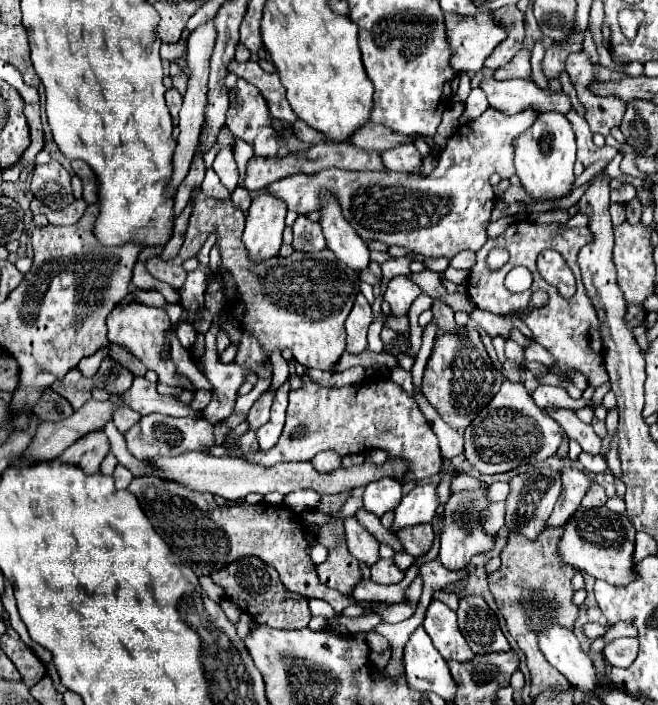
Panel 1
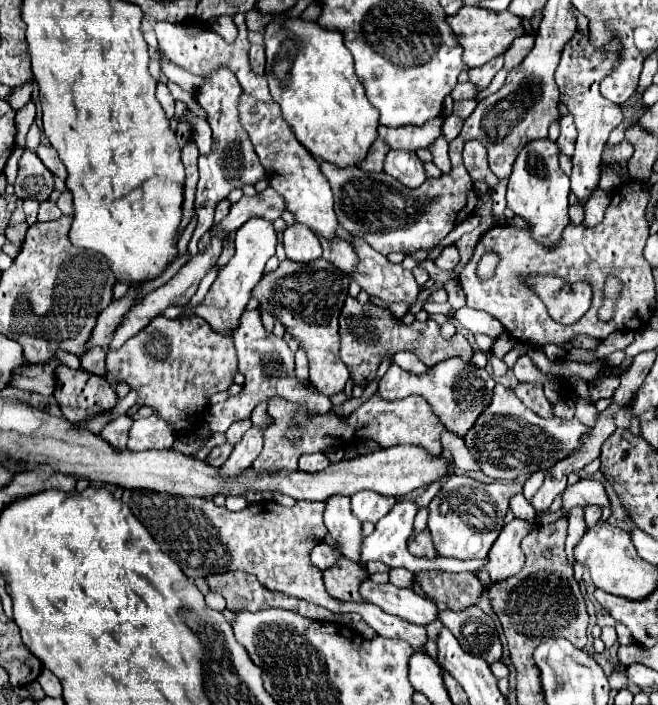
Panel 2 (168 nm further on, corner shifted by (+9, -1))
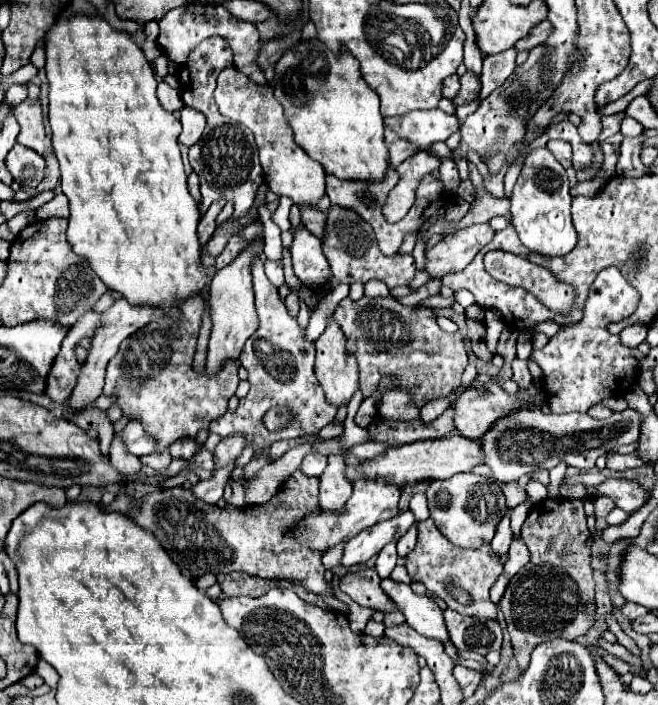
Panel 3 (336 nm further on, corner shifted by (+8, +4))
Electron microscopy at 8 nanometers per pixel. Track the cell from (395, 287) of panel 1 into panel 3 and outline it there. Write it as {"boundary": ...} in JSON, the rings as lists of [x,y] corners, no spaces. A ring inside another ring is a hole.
{"boundary":[[[331,207],[327,215],[327,235],[323,239],[323,255],[327,257],[333,277],[337,277],[341,283],[367,283],[369,279],[383,281],[389,289],[395,287],[407,287],[415,277],[415,261],[411,255],[393,255],[387,257],[379,251],[375,233],[369,223],[365,223],[357,213],[351,209],[339,209]]]}

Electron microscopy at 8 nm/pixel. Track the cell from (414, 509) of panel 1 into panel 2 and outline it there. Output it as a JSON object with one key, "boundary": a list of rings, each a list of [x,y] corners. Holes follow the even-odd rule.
{"boundary":[[[404,500],[404,502],[398,502],[392,512],[388,512],[374,528],[374,532],[370,536],[366,536],[362,540],[362,546],[360,546],[360,560],[366,564],[370,560],[382,560],[386,562],[388,566],[402,566],[402,568],[408,568],[412,572],[420,572],[420,570],[442,570],[451,573],[459,572],[476,572],[480,570],[484,564],[486,564],[486,558],[484,560],[459,560],[456,558],[416,558],[408,552],[407,540],[413,532],[414,516],[418,512],[418,506],[412,502],[412,500]]]}

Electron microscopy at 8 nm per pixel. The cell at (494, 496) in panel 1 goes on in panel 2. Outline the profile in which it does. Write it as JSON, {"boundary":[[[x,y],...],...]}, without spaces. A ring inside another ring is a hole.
{"boundary":[[[522,494],[512,496],[512,500],[510,500],[510,510],[512,510],[514,516],[518,516],[520,520],[534,522],[534,518],[536,518],[536,510],[532,508],[530,502],[526,502],[526,498],[524,498]]]}

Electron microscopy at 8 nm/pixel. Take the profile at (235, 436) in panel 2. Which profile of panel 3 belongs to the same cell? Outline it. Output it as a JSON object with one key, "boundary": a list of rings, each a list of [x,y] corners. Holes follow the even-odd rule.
{"boundary":[[[233,435],[221,439],[221,443],[215,447],[215,467],[225,467],[233,463],[243,449],[245,449],[245,437]]]}

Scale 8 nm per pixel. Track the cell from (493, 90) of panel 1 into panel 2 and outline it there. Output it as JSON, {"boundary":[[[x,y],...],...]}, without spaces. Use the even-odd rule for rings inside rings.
{"boundary":[[[464,82],[464,84],[458,84],[452,92],[450,92],[450,96],[454,98],[454,100],[464,100],[464,98],[476,98],[476,86],[472,86],[470,82]]]}

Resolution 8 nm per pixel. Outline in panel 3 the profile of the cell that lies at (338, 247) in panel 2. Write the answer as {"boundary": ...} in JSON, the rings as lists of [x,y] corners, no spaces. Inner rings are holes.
{"boundary":[[[301,207],[301,223],[309,229],[315,237],[323,239],[327,229],[327,217],[317,207]]]}

